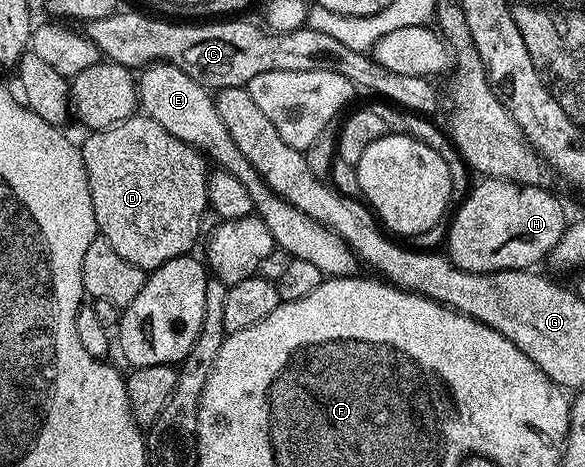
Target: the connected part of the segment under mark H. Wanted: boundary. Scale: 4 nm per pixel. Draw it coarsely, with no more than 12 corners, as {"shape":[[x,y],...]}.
{"shape":[[482,179],[445,252],[473,273],[534,269],[568,226],[550,189]]}

